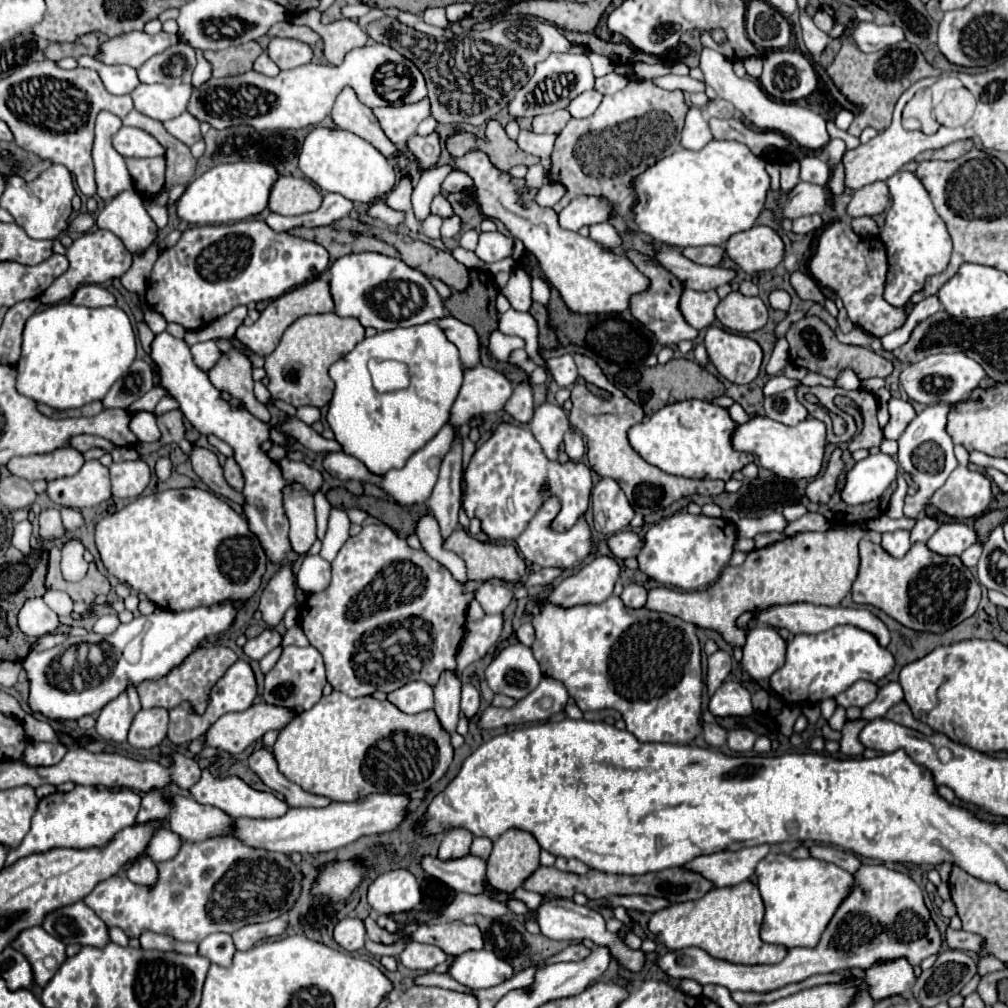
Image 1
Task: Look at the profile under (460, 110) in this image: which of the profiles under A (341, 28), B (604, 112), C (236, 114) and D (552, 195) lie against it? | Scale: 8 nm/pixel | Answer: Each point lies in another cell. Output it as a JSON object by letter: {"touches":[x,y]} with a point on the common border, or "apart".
{"A":{"touches":[367,34]},"B":"apart","C":{"touches":[409,60]},"D":"apart"}

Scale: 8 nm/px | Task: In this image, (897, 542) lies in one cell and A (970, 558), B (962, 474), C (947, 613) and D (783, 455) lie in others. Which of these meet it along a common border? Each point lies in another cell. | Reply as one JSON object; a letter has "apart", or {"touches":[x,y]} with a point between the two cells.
{"A":"apart","B":"apart","C":{"touches":[894,556]},"D":"apart"}

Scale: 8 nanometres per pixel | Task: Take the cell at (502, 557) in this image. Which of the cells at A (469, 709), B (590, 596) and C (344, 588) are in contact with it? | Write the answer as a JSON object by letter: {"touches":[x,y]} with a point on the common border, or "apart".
{"A":"apart","B":"apart","C":{"touches":[476,580]}}

